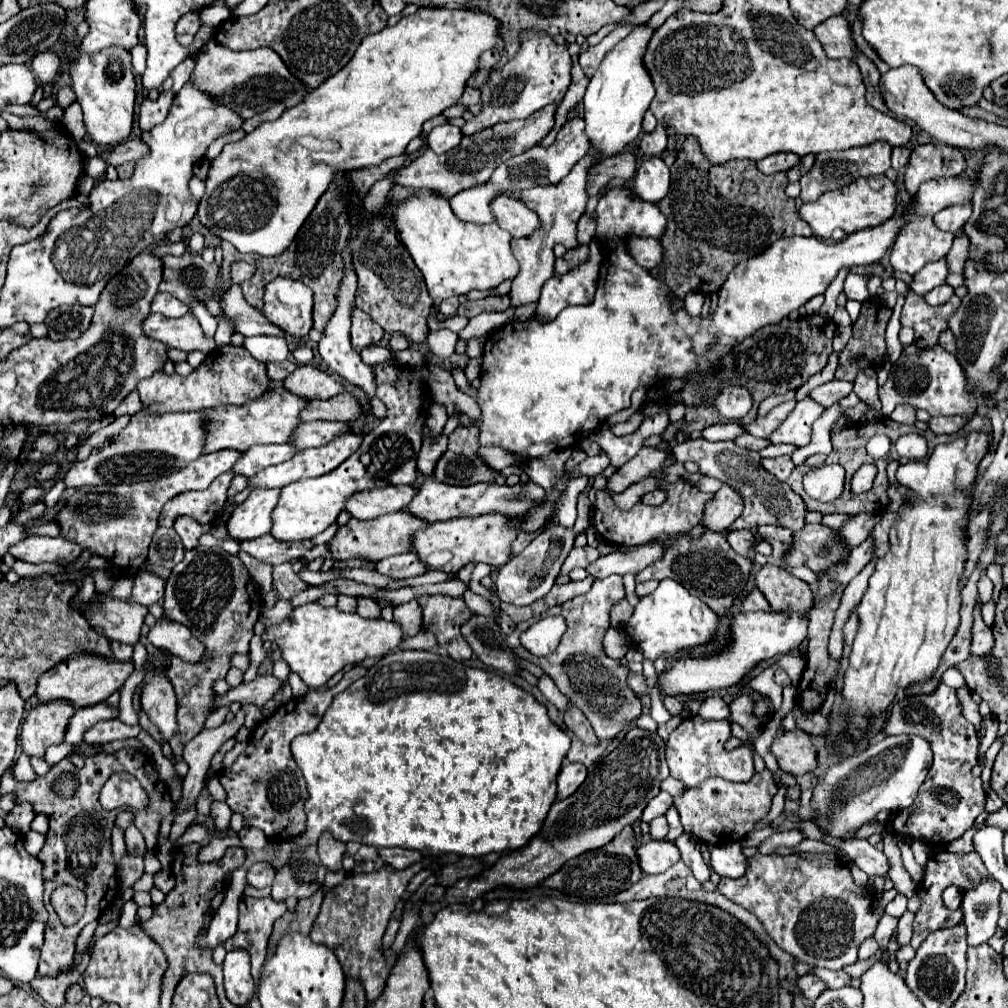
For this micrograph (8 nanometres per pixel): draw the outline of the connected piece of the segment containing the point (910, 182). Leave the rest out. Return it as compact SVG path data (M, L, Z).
M921 144L911 152L911 160L905 172L905 186L913 196L921 182L939 176L955 176L963 170L965 160L959 148L951 148L945 144Z

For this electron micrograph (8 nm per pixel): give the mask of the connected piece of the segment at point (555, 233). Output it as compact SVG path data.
M585 156L557 184L533 186L533 188L527 188L527 190L521 192L521 202L539 216L539 228L525 238L513 238L511 240L513 256L519 262L519 274L515 276L511 292L509 292L513 306L539 300L541 286L553 276L553 264L555 264L553 246L555 244L563 244L565 248L577 246L575 230L577 230L577 220L581 218L581 214L585 212L585 206L587 206L587 190L585 190L587 188L587 170L593 164L595 164L593 156Z

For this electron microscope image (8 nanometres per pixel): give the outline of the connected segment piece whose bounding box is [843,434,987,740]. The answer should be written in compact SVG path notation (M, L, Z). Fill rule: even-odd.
M969 434L965 438L957 438L951 444L939 444L929 462L907 462L899 466L897 480L911 490L907 502L911 508L899 510L899 520L893 524L889 540L891 550L877 560L875 574L869 578L869 588L859 604L861 626L857 638L853 642L851 664L845 672L843 696L849 702L849 732L857 740L861 730L867 726L867 716L877 714L889 708L895 698L899 686L909 686L915 680L925 680L933 674L943 656L947 644L951 642L957 624L959 624L959 580L963 562L967 558L965 548L965 532L959 528L959 520L969 510L969 496L977 476L977 464L987 452L987 436L985 434Z

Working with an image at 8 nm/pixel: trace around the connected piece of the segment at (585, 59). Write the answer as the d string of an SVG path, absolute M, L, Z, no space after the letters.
M629 24L629 26L617 26L617 28L615 28L609 36L605 36L597 46L587 48L587 50L579 56L579 64L581 64L581 68L585 70L585 74L587 74L589 78L597 72L597 68L599 68L599 64L603 62L603 58L607 56L607 52L609 52L619 40L623 40L633 28L635 28L633 24Z

